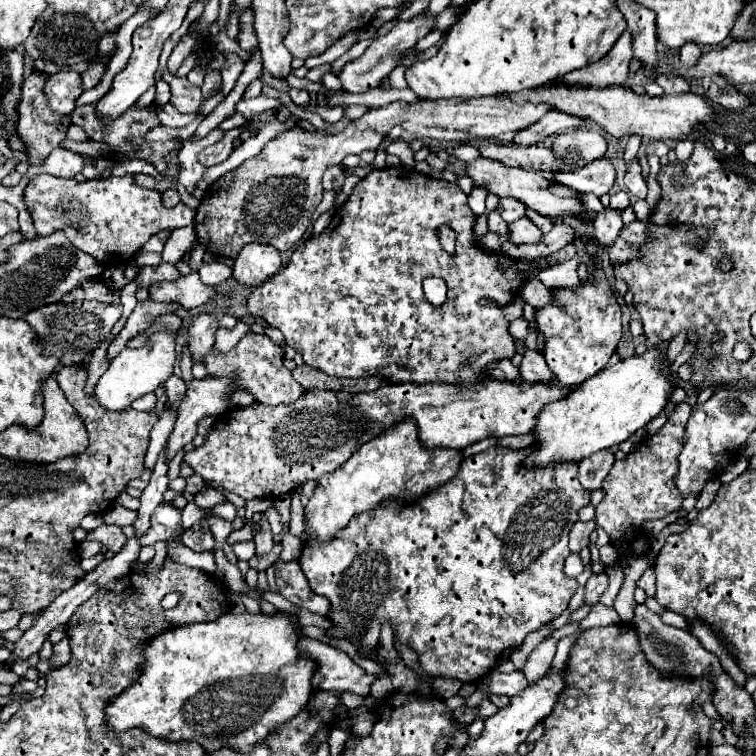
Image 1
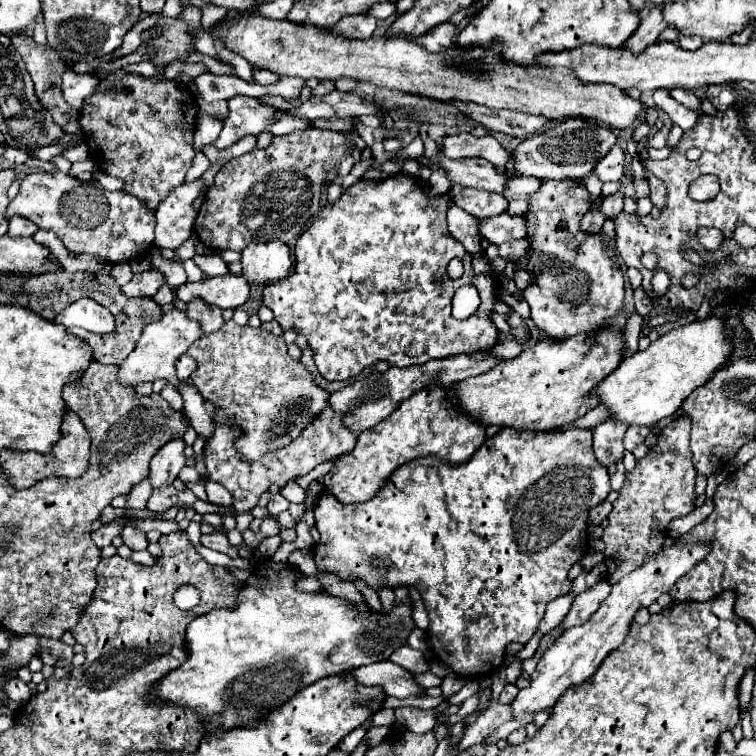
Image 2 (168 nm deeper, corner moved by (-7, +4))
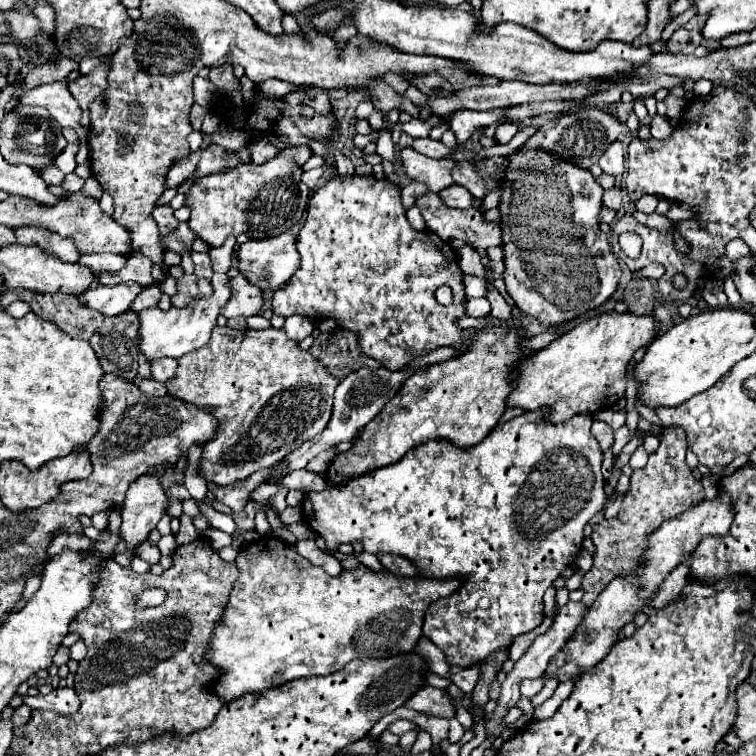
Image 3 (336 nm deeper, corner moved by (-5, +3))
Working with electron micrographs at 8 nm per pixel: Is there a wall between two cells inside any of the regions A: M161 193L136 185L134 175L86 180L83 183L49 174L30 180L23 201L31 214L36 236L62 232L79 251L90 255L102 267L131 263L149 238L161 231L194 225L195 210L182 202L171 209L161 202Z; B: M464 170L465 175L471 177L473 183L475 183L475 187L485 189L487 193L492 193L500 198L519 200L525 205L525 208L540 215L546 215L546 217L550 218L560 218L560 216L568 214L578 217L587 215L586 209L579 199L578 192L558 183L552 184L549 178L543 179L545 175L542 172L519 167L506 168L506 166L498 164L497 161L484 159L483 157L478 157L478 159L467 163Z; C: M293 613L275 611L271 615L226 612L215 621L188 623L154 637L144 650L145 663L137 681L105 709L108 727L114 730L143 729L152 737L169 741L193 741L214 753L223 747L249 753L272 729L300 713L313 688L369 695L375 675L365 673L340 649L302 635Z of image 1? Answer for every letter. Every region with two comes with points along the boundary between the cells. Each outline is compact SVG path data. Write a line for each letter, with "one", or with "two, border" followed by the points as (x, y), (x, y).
A: one
B: one
C: two, border (302, 635), (297, 647), (315, 660), (316, 668), (311, 677), (314, 687)

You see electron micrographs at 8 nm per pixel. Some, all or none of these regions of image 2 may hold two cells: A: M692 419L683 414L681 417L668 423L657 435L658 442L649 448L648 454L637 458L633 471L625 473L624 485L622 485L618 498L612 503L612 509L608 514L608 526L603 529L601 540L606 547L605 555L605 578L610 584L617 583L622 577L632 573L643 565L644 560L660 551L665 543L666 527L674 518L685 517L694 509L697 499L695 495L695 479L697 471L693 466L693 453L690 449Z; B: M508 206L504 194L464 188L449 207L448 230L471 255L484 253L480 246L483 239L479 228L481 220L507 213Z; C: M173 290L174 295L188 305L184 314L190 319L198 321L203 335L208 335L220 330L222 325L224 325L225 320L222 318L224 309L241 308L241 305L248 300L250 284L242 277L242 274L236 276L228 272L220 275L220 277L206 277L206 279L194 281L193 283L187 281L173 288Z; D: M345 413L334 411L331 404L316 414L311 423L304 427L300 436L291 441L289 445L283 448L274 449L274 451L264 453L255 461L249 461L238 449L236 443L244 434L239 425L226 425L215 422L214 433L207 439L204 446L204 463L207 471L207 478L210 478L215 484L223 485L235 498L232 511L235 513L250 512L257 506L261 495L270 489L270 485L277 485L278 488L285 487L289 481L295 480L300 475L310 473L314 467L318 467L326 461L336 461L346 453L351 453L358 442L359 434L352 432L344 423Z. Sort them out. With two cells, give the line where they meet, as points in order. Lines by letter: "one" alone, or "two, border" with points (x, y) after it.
A: one
B: two, border (453, 204), (467, 212), (481, 219)
C: two, border (186, 303), (199, 298), (214, 304), (222, 310)
D: one

